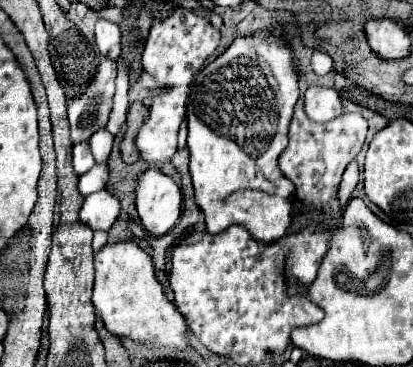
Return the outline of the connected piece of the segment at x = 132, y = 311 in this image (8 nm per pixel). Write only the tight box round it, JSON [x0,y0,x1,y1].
[93,241,191,351]

